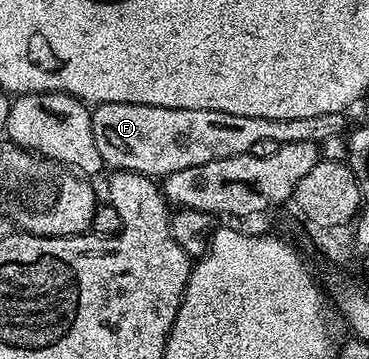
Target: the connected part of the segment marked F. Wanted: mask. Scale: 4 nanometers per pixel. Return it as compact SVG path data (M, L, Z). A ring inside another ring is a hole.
M100 103L91 112L93 121L93 142L97 144L97 153L102 157L104 164L108 168L116 171L132 171L152 177L162 177L169 173L177 173L181 169L189 169L193 165L209 165L209 161L221 161L225 157L237 157L250 153L253 145L258 145L260 141L277 141L280 143L292 143L293 141L309 141L320 145L327 137L343 135L348 130L347 118L344 112L321 113L321 117L293 117L292 119L270 119L269 117L241 117L237 113L221 113L213 109L161 109L153 105L133 105L132 103Z

